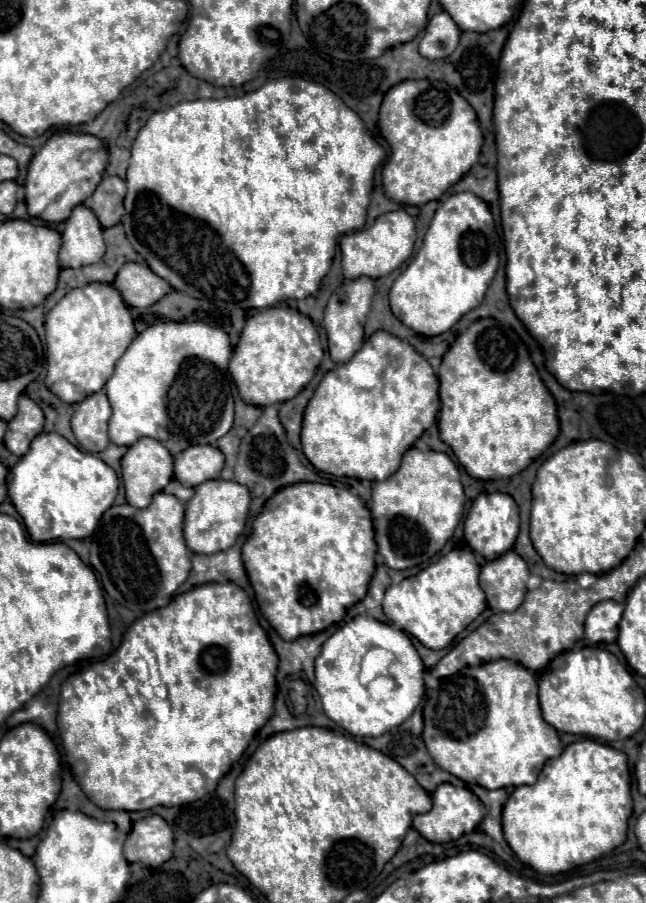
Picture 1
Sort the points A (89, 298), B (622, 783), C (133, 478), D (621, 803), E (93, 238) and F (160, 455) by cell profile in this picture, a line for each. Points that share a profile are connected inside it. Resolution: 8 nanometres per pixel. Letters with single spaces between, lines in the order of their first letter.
A
B D
C F
E

